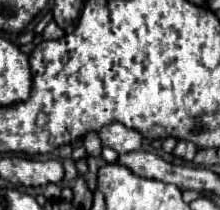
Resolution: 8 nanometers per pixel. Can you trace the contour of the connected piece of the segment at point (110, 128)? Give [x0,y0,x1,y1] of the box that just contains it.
[99,123,143,153]

